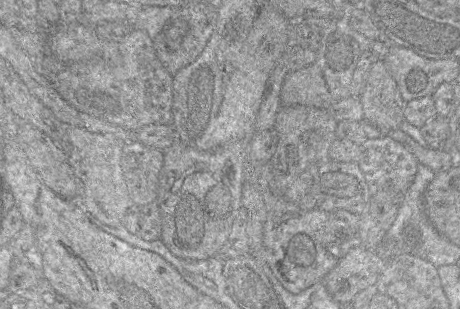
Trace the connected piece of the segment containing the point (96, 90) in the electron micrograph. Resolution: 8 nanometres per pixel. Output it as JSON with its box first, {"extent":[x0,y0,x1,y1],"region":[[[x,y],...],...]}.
{"extent":[50,28,173,132],"region":[[[133,28],[119,42],[119,51],[122,61],[117,66],[108,64],[102,58],[84,61],[70,60],[63,62],[60,66],[55,66],[58,73],[50,78],[50,81],[60,96],[77,110],[119,125],[131,132],[136,132],[148,124],[172,125],[173,75],[159,61],[153,46],[153,40],[144,30]]]}

